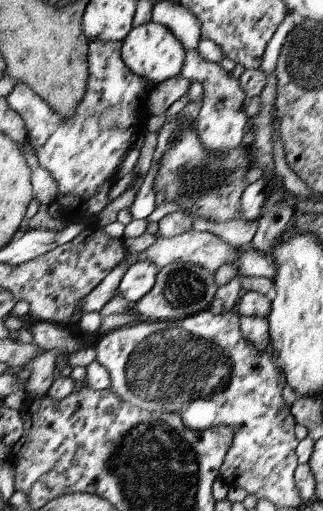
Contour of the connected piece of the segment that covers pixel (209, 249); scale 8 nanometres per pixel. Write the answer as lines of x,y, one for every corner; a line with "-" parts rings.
191,229
189,232
180,234
175,238
168,239
158,236
157,242
144,252
141,252
140,254
127,254
130,258
126,261
126,270
133,263
139,261
152,262
157,268
159,268
159,270
168,264
177,261
185,261
186,263
198,264
206,271
215,274
224,264
233,264
237,268
238,259
240,258
240,254
238,253
239,250
239,247
233,247
231,244
221,239
219,235
208,231
197,231

